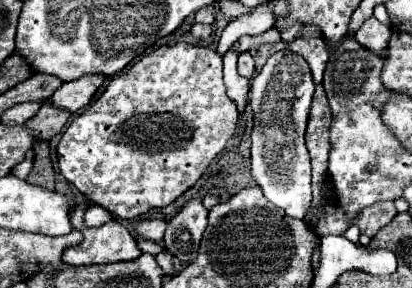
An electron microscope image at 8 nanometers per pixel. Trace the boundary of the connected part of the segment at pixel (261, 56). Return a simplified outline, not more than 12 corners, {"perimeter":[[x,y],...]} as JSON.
{"perimeter":[[284,42],[252,48],[256,72],[262,70],[272,54],[284,50]]}

